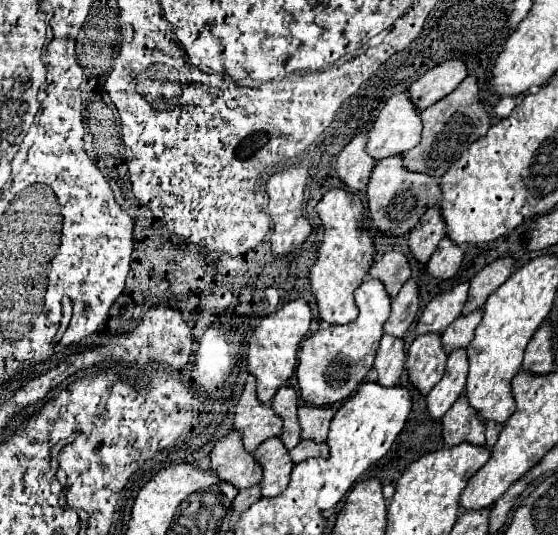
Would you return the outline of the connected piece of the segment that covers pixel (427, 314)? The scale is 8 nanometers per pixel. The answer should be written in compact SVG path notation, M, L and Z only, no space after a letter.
M460 283L454 289L436 295L418 317L416 333L418 335L442 333L454 319L460 317L462 307L466 303L466 295L468 295L468 283Z

